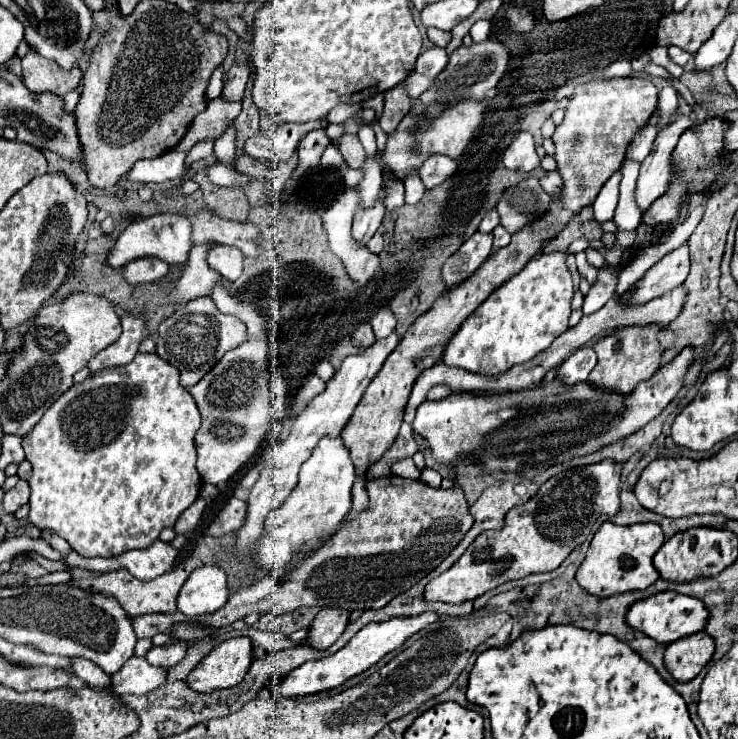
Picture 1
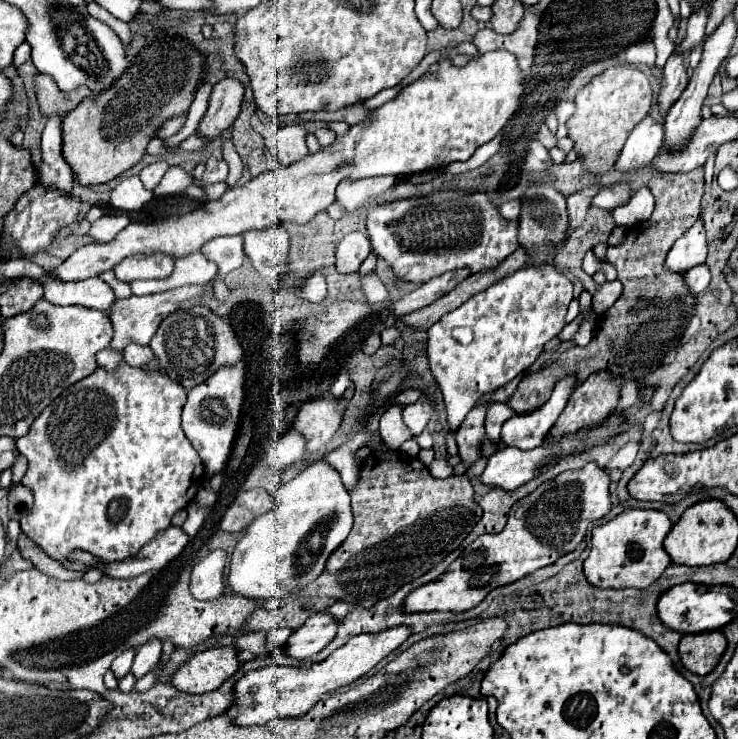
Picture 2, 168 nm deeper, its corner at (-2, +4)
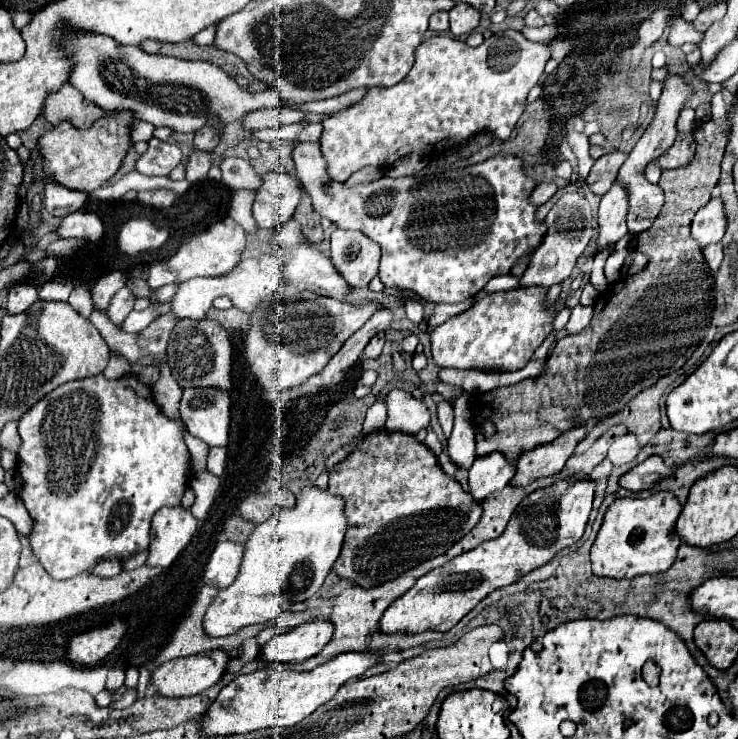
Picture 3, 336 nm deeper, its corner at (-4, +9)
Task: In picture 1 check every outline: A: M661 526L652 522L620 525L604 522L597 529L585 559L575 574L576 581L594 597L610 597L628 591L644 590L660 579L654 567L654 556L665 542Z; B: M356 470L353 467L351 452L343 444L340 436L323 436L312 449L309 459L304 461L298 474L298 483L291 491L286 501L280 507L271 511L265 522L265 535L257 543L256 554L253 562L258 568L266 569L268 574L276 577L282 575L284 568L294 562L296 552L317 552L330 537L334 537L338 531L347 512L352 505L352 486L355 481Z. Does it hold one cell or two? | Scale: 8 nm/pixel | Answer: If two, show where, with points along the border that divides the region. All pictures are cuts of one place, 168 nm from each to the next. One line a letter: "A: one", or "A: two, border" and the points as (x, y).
A: one
B: one

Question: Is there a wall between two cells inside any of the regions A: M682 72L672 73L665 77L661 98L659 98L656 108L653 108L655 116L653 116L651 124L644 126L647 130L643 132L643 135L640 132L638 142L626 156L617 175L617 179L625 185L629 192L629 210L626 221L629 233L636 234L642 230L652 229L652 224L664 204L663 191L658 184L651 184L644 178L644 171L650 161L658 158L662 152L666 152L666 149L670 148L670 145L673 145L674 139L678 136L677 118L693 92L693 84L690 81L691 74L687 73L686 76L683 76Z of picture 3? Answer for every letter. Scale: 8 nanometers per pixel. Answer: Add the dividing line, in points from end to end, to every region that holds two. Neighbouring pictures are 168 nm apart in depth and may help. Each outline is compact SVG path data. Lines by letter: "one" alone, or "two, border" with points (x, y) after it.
A: one

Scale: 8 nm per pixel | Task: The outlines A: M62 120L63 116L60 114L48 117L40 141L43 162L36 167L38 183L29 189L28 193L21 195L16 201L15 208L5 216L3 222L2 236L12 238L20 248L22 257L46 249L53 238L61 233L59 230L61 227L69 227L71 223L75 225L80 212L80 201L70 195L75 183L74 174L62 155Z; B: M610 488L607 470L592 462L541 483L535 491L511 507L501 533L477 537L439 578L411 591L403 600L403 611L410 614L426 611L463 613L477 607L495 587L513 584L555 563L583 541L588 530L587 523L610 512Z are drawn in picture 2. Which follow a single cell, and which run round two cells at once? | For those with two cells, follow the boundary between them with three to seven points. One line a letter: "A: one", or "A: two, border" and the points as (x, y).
A: two, border (38, 183), (48, 188), (57, 188), (62, 193), (69, 195)
B: one

